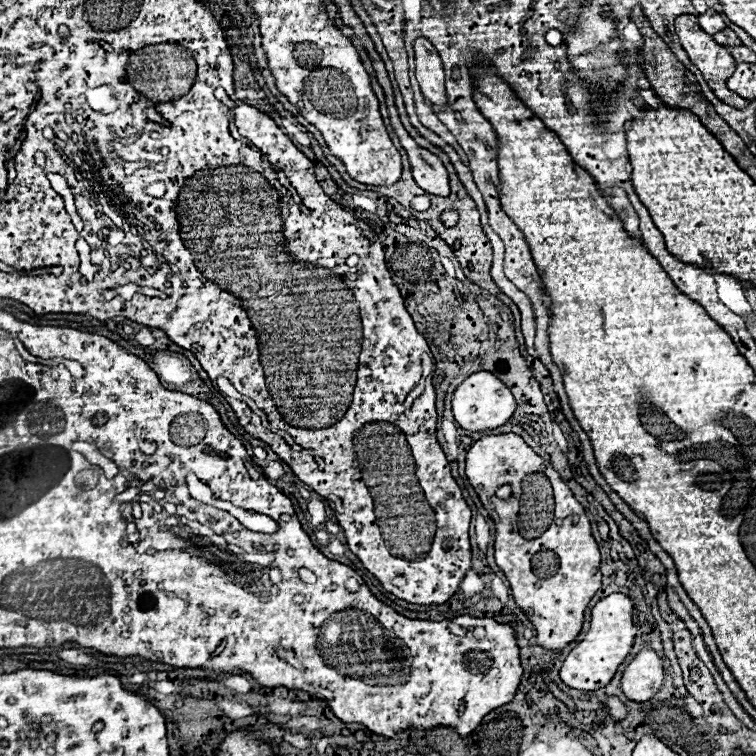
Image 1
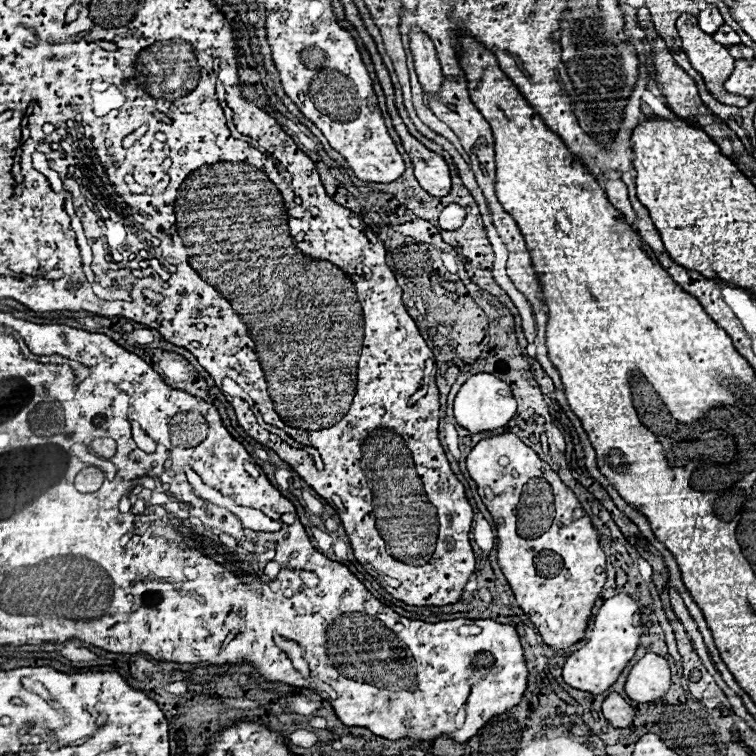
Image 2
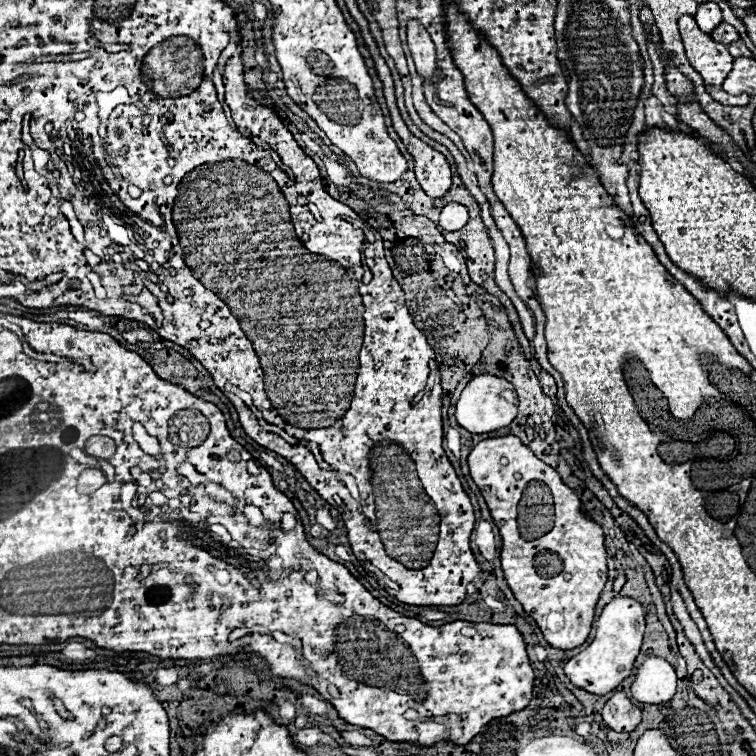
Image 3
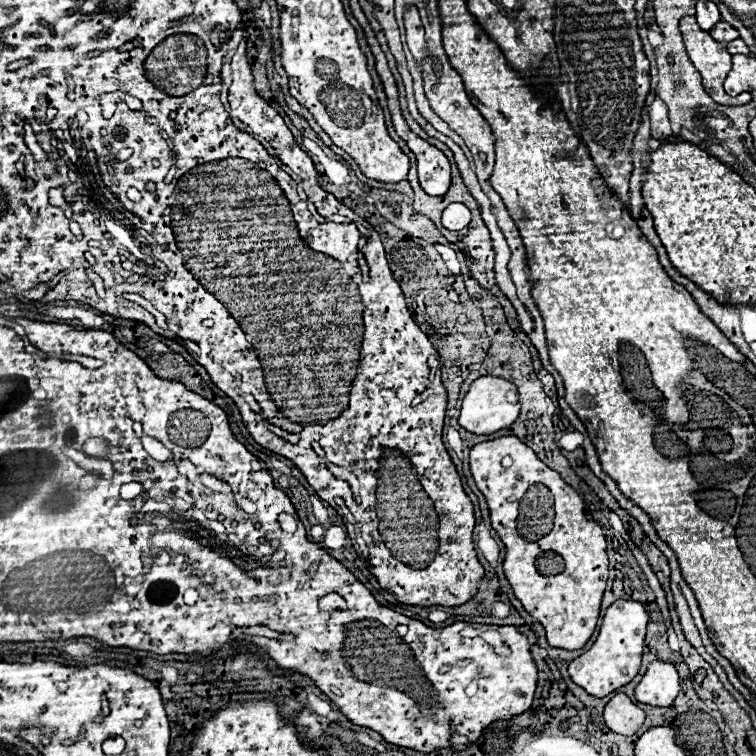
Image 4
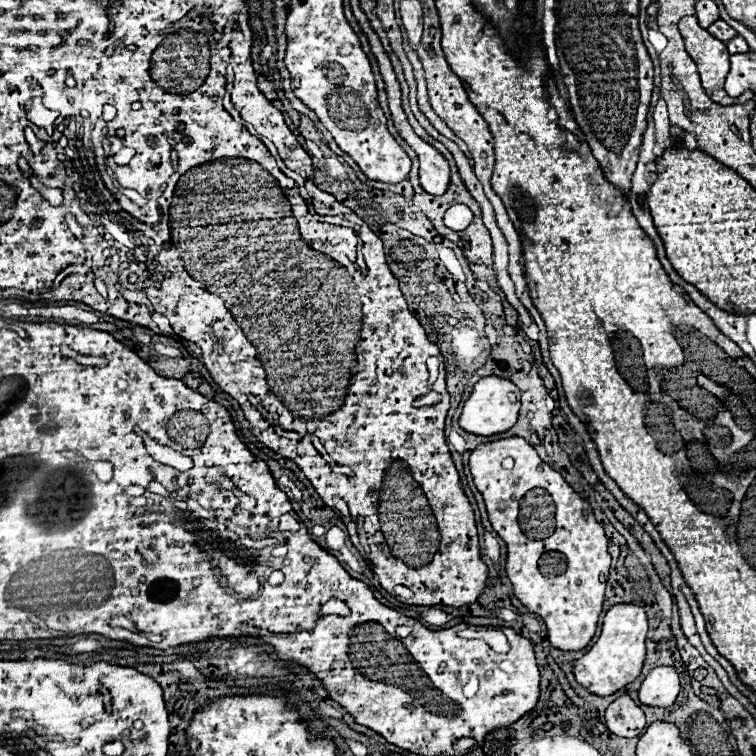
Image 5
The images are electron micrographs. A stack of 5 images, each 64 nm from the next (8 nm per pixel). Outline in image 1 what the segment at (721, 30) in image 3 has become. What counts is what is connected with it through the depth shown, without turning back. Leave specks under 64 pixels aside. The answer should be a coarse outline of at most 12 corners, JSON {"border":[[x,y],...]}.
{"border":[[730,28],[714,36],[718,44],[736,48],[742,44]]}

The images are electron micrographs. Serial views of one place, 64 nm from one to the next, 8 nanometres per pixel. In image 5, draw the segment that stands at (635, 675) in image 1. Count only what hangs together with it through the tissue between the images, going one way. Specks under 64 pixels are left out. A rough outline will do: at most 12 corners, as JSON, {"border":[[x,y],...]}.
{"border":[[656,666],[644,678],[638,698],[666,708],[680,692],[678,672]]}

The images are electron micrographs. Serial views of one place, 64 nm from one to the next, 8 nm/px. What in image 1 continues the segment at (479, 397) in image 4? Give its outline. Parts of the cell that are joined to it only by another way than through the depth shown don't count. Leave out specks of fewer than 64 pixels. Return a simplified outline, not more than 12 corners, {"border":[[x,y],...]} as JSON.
{"border":[[492,372],[470,374],[452,394],[468,432],[504,426],[514,396]]}

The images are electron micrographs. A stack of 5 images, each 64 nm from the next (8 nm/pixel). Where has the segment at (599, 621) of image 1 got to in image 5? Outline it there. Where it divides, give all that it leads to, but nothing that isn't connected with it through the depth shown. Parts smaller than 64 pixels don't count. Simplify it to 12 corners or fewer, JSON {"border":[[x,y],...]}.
{"border":[[614,604],[598,642],[572,666],[578,684],[610,696],[640,676],[648,618]]}

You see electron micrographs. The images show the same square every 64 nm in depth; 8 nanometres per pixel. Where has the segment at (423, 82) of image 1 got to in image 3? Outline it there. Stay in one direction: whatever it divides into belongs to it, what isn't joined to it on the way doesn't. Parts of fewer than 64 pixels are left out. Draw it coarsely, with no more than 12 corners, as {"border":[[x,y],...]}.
{"border":[[416,20],[408,22],[408,48],[422,80],[438,74],[436,48]]}

